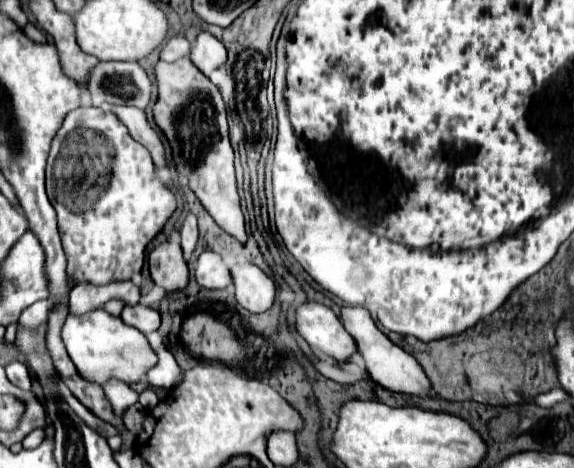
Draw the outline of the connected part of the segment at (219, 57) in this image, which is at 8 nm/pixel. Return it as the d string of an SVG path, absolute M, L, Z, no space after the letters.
M200 32L190 48L190 60L200 72L210 74L212 70L226 62L226 48L210 32Z

